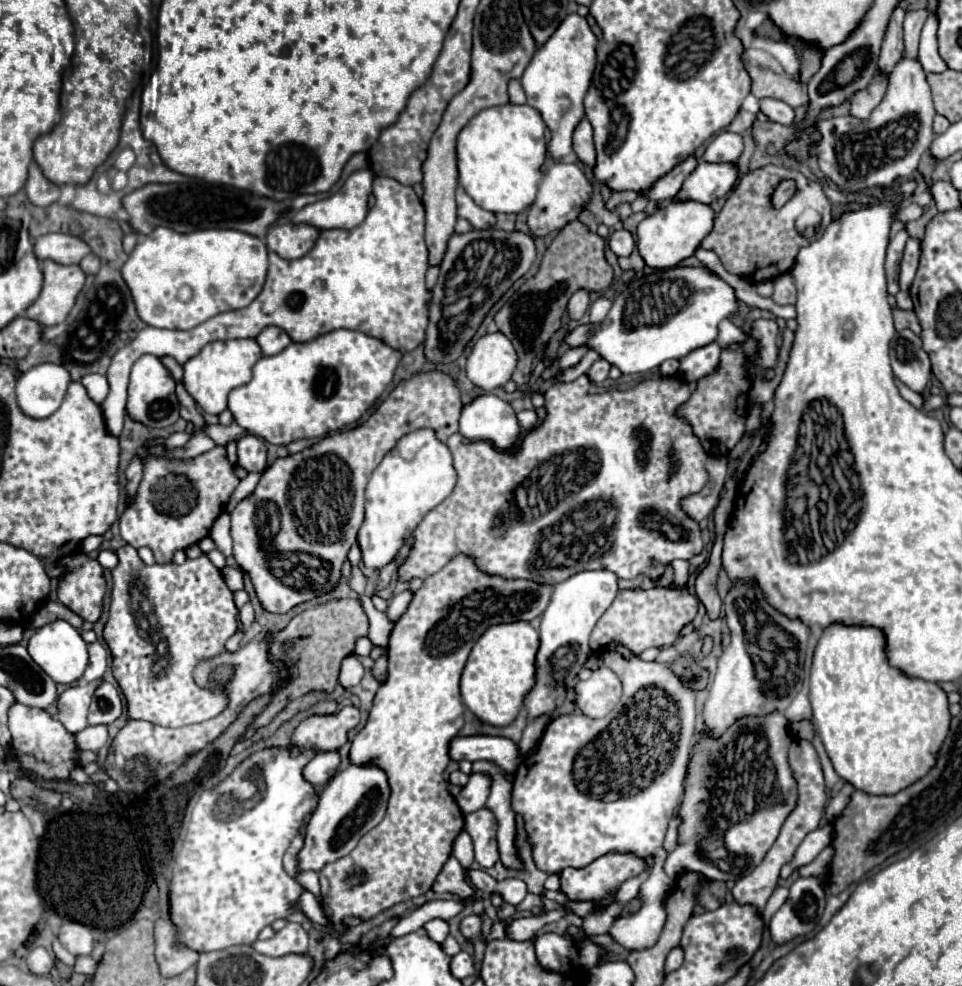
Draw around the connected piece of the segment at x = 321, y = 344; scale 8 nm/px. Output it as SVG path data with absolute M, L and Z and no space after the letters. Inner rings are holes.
M335 330L305 344L291 342L279 354L263 356L253 366L251 382L229 392L229 410L241 428L271 444L289 444L297 438L323 438L357 422L373 406L393 380L399 360L401 354L397 350L357 330Z

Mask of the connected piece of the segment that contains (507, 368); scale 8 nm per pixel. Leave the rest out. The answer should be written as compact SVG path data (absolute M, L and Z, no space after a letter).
M501 332L481 336L469 358L467 358L467 376L469 380L485 392L491 392L497 386L505 386L511 378L517 364L517 354L509 338Z

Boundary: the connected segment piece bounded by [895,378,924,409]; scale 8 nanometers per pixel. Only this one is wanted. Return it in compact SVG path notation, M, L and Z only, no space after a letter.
M895 378L895 384L898 387L901 396L903 396L905 400L910 402L916 408L922 409L924 404L924 398L922 395L913 392L911 389L905 386L900 380L897 380L897 378Z

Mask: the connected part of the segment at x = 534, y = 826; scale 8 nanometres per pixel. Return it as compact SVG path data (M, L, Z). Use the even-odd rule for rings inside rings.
M609 646L605 652L603 652L603 660L605 660L605 666L611 668L623 682L623 698L621 702L617 704L617 708L607 714L605 718L599 718L599 720L591 720L583 714L567 714L567 716L557 716L553 718L541 740L539 740L539 746L533 754L525 756L523 762L519 764L517 772L515 772L515 780L513 780L513 794L511 794L511 806L517 814L523 816L525 820L525 830L527 830L527 838L529 838L529 844L531 844L531 850L533 850L533 860L537 864L539 870L547 872L547 874L553 874L553 872L561 872L563 868L567 866L575 866L575 868L581 868L581 866L587 866L589 862L593 862L595 858L599 858L601 854L609 852L609 850L615 850L615 852L635 852L637 856L653 856L654 865L651 868L649 878L641 884L641 890L639 890L639 896L643 898L643 906L639 912L631 914L631 916L621 916L615 920L613 928L611 928L611 936L613 940L617 940L623 948L627 950L647 950L651 946L655 946L655 942L659 940L659 934L663 930L663 924L665 924L665 908L663 908L663 902L665 898L669 896L669 892L673 890L673 884L675 880L671 880L665 873L664 863L667 858L667 852L663 848L663 840L665 840L665 832L667 832L667 824L671 820L671 816L677 812L679 808L679 802L683 798L683 780L685 780L685 774L687 774L687 762L689 762L689 754L691 754L691 748L693 748L693 732L695 732L695 694L691 690L687 690L679 678L675 678L675 674L669 670L669 664L653 664L653 662L641 662L637 656L633 656L629 650L625 650L623 646Z

